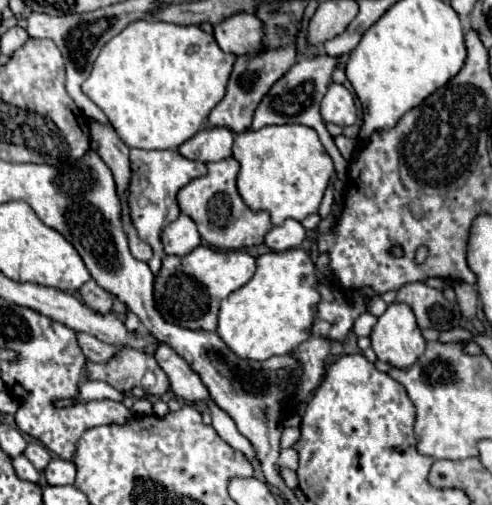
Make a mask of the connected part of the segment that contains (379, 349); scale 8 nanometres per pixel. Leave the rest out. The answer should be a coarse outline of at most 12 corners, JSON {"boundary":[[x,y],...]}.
{"boundary":[[389,304],[371,332],[381,362],[409,368],[425,340],[407,304]]}

